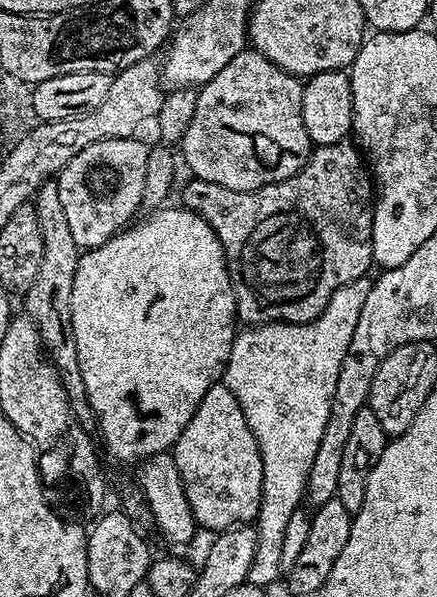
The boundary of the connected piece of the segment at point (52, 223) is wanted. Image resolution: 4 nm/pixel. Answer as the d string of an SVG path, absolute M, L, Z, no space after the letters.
M56 179L49 180L37 191L32 206L35 210L35 218L39 222L39 234L43 234L43 240L49 240L49 248L43 248L43 252L49 252L49 256L44 256L45 268L39 268L39 274L35 274L35 282L31 282L31 286L23 293L25 308L29 311L26 312L27 319L37 328L46 353L58 367L59 378L62 386L65 387L73 417L82 428L93 430L97 428L97 418L89 405L87 390L83 386L83 374L79 370L79 354L75 350L75 338L72 331L69 331L71 329L71 286L75 286L75 270L81 261L81 252L71 234L71 226L67 223L63 201L59 199L59 186Z

